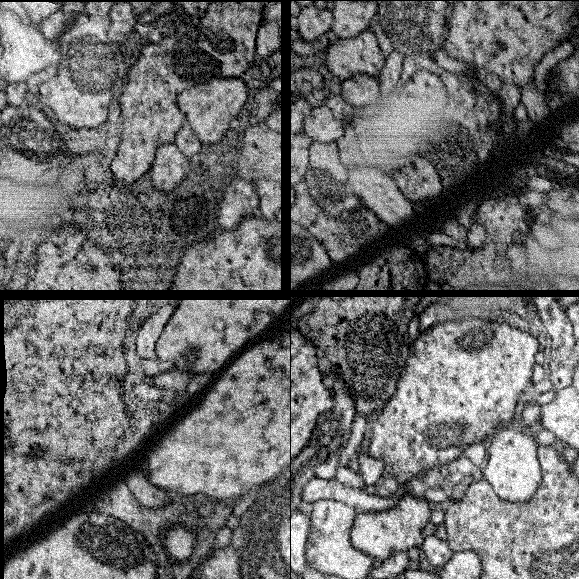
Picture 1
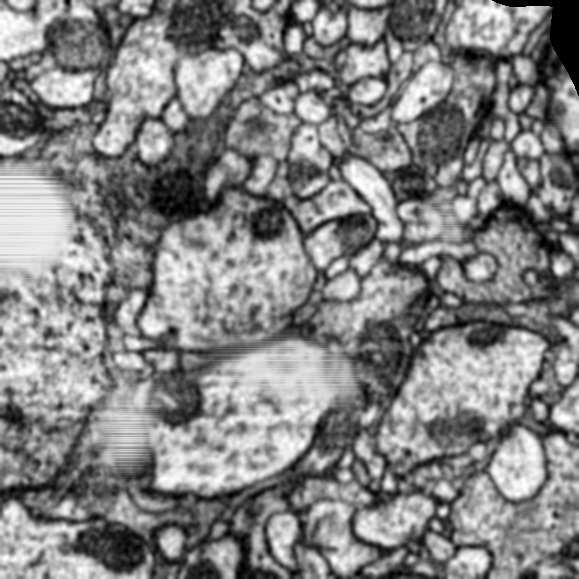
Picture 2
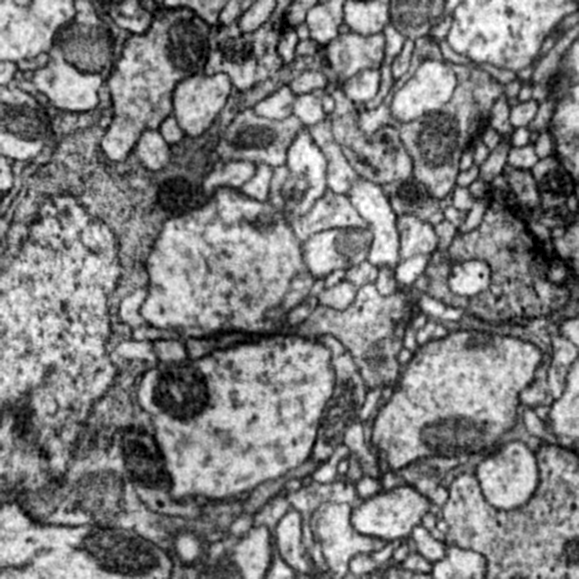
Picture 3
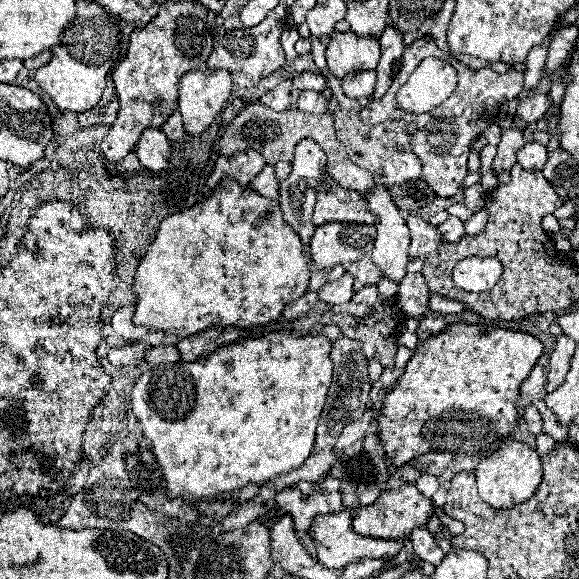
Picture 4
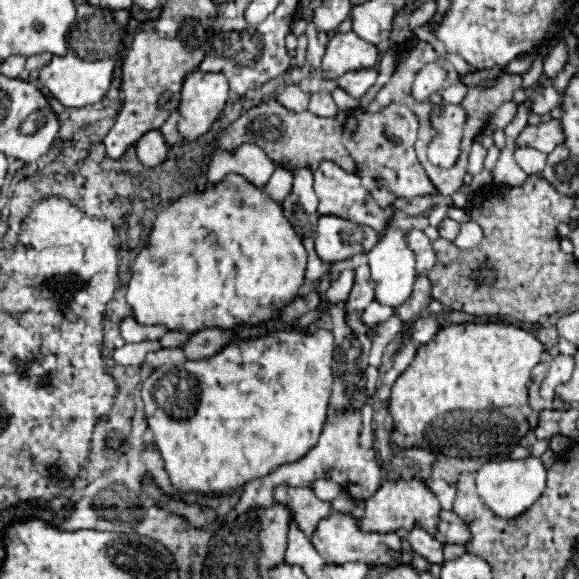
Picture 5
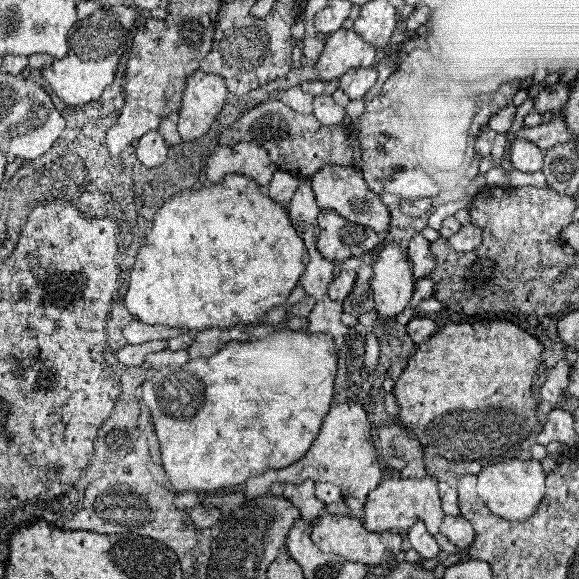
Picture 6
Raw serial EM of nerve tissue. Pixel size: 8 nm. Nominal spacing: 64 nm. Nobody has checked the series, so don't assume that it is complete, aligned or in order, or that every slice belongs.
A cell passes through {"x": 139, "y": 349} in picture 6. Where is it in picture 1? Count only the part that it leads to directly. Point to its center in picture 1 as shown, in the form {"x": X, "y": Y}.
{"x": 144, "y": 391}

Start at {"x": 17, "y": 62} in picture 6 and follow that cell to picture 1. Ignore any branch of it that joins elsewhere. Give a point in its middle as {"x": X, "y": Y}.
{"x": 17, "y": 91}

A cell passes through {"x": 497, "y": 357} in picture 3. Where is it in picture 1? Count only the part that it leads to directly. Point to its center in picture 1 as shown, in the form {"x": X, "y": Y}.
{"x": 464, "y": 379}

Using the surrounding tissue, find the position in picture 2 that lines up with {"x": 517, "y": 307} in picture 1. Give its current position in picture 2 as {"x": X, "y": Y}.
{"x": 526, "y": 313}

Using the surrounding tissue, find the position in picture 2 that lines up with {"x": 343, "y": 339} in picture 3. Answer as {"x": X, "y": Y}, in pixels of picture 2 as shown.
{"x": 347, "y": 332}

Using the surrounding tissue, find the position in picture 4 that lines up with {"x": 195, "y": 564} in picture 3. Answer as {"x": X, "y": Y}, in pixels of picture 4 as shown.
{"x": 186, "y": 564}

